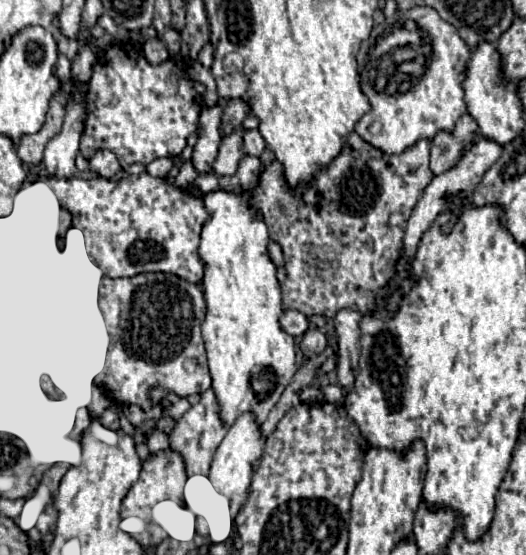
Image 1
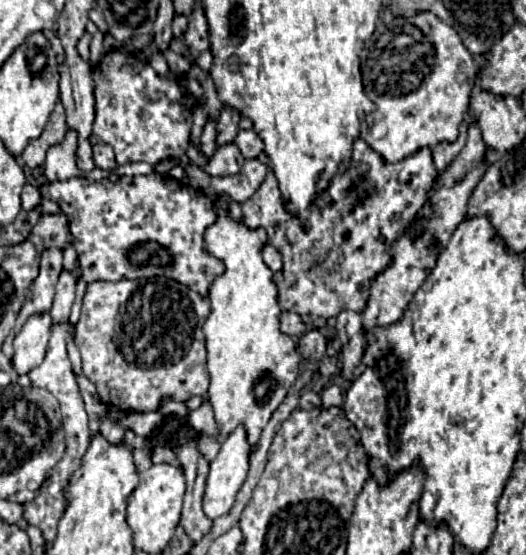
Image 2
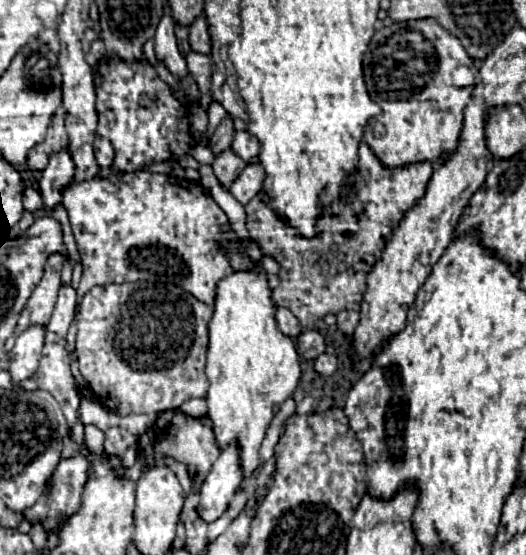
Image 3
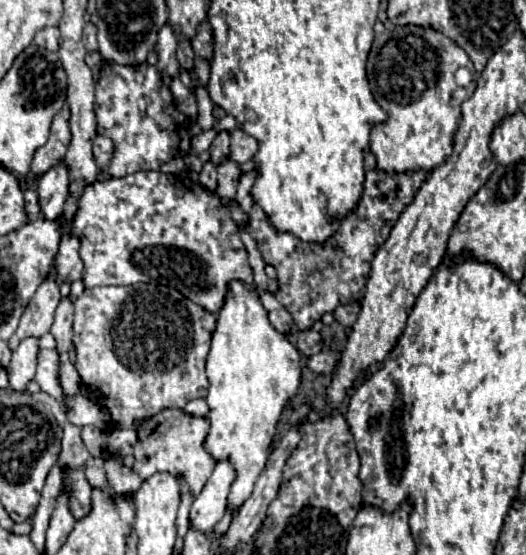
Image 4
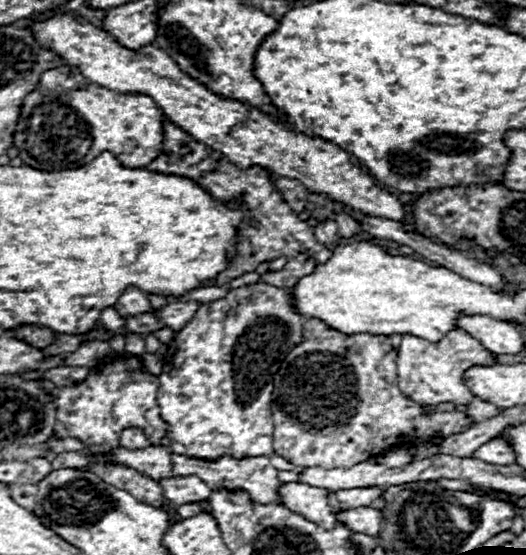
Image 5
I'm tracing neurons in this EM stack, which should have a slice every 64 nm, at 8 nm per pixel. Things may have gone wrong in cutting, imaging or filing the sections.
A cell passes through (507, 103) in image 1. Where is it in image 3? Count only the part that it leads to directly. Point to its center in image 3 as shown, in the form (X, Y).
(508, 132)

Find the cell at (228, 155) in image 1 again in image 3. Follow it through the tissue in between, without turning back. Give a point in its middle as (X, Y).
(228, 166)

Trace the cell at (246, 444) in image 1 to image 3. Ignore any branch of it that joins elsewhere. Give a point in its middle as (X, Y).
(221, 485)

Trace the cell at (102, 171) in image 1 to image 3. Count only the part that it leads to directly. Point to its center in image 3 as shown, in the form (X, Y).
(105, 152)

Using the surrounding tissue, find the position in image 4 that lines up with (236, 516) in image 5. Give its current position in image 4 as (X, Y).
(25, 249)

